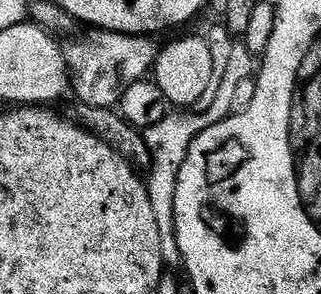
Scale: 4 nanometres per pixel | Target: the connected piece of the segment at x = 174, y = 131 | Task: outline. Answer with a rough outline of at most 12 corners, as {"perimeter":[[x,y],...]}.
{"perimeter":[[236,43],[205,113],[171,112],[143,132],[146,184],[164,265],[182,267],[176,236],[180,170],[197,136],[232,114],[255,56]]}

